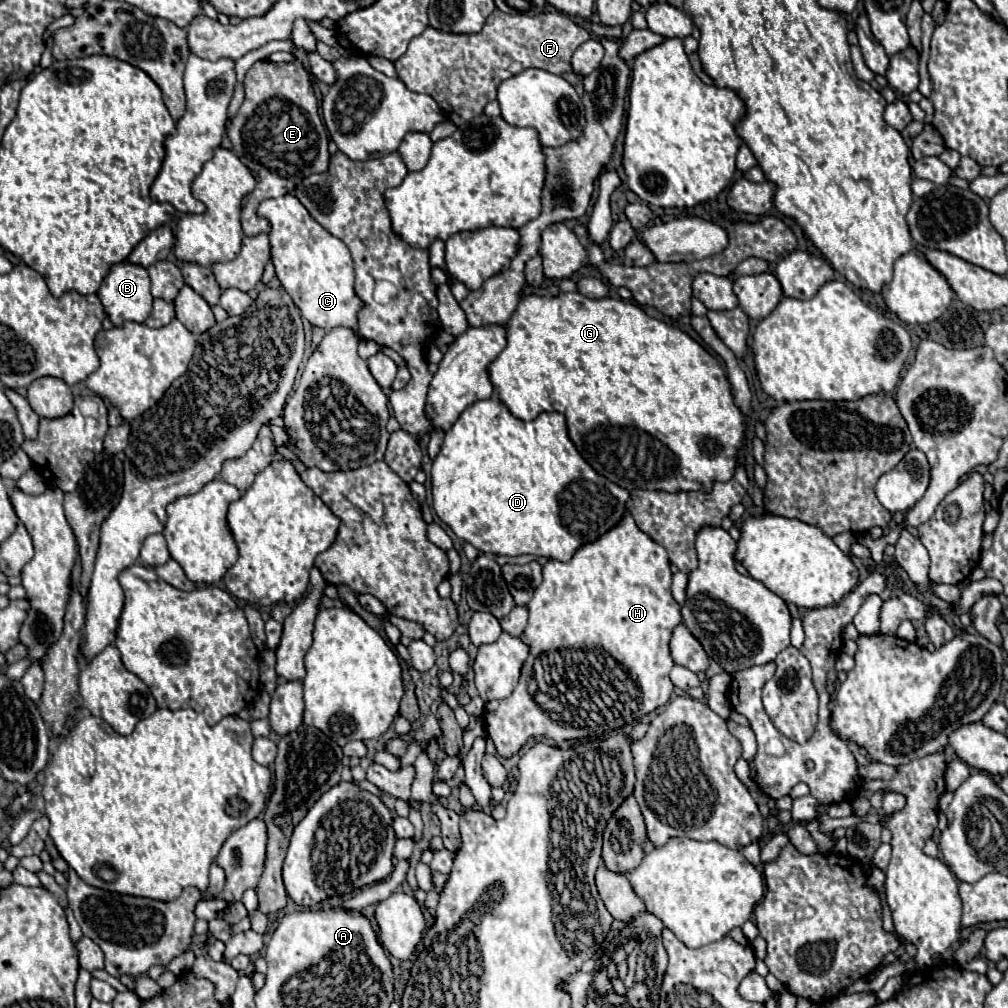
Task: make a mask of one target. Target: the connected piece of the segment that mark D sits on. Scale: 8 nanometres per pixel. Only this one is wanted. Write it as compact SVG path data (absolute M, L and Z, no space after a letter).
M497 399L469 405L445 433L439 457L431 471L433 509L451 531L485 555L537 555L569 561L573 553L617 525L625 513L629 491L601 477L575 449L567 435L565 417L549 411L533 421L513 417Z

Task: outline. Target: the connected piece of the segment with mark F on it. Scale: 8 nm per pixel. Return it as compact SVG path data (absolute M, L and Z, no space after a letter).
M495 9L487 17L483 31L473 35L453 35L453 33L443 33L433 27L427 27L419 37L411 39L405 55L399 57L393 65L397 69L399 79L407 85L407 89L431 95L445 115L457 113L465 121L471 121L473 117L483 113L483 107L489 101L497 97L497 85L515 75L513 67L521 67L521 71L527 67L537 67L561 75L563 71L571 71L571 55L587 39L591 39L589 31L585 31L583 27L573 23L571 17L559 11L549 11L549 13L539 13L535 17L529 17L529 15L507 15Z

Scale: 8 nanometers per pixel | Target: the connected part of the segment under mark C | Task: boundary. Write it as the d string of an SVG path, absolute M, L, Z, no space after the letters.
M293 195L279 199L265 199L259 209L259 217L271 223L271 261L275 275L281 281L285 293L295 301L301 315L321 329L333 327L357 327L357 311L363 305L353 291L353 261L347 245L327 233Z

